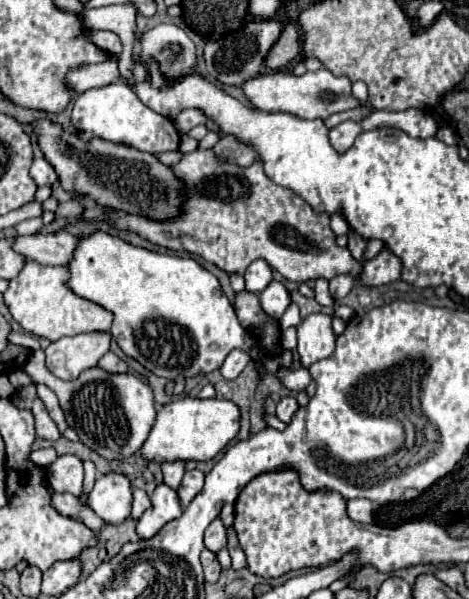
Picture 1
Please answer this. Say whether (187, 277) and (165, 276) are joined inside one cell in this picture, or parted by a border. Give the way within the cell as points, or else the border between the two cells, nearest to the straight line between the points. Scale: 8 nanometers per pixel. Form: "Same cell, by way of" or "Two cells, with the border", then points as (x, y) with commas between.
Same cell, by way of (168, 281)

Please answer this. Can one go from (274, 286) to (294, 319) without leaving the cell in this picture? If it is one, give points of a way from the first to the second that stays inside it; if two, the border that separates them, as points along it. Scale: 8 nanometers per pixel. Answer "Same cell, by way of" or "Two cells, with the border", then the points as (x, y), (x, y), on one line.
Two cells, with the border (278, 320), (281, 319), (283, 313), (285, 313), (287, 307), (291, 304), (291, 301), (293, 299)

